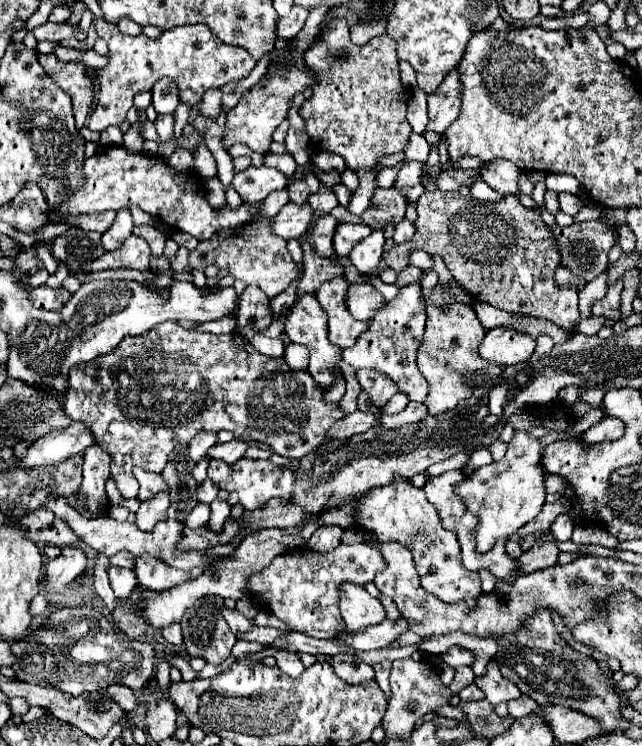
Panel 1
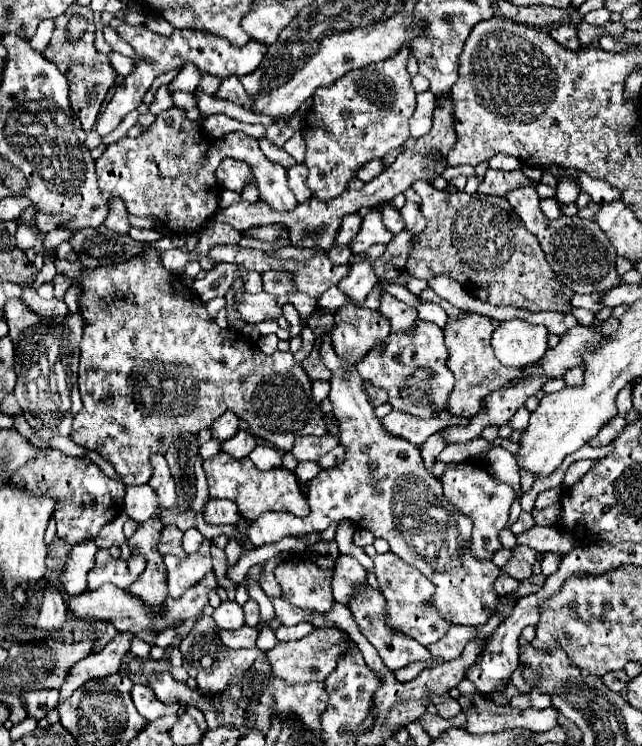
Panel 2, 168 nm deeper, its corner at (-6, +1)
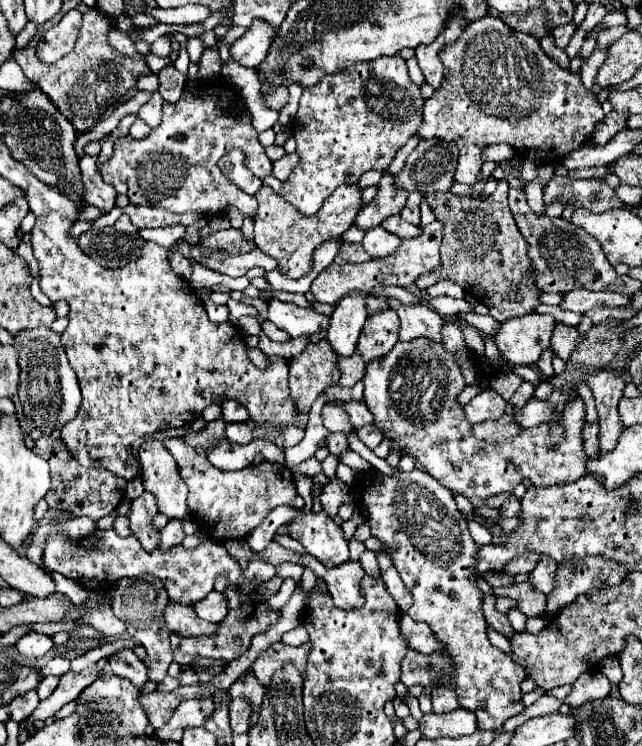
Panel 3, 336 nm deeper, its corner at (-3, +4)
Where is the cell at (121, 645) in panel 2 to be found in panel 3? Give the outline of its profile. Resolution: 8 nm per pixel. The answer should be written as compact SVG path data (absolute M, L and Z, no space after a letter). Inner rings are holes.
M93 664L91 668L87 668L79 674L65 672L59 680L59 686L53 690L53 694L47 700L41 700L39 706L33 710L33 714L25 722L19 724L19 728L25 730L29 724L35 724L37 720L47 720L49 716L53 716L61 706L65 706L67 702L73 702L81 694L81 690L97 678L97 674L99 674L97 664Z

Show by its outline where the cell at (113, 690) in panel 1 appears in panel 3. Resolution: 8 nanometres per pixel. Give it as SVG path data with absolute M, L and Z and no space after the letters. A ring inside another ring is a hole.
M193 684L193 686L179 686L173 692L141 692L139 694L139 704L145 710L149 722L153 728L163 726L165 718L169 718L169 714L173 714L173 710L187 698L197 698L197 694L201 694L201 686Z

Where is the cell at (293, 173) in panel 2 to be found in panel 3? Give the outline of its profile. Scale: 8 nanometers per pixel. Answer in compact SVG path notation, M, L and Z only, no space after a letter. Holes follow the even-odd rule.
M295 152L293 154L287 154L281 160L273 162L273 176L279 178L281 182L285 182L291 176L291 172L295 170L297 164L299 164L299 156Z

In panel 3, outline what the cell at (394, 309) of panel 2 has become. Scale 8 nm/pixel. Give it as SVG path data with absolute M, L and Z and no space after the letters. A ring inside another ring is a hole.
M389 298L389 308L397 312L401 326L399 326L399 340L413 340L413 338L431 338L435 342L441 340L441 326L443 318L431 310L427 304L403 304L397 298Z

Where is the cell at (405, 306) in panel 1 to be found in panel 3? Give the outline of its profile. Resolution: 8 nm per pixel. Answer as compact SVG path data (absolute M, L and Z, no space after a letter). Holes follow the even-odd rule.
M417 338L409 342L397 342L389 354L365 366L363 382L365 382L365 404L371 408L375 416L375 424L385 430L387 438L391 440L397 438L393 448L401 448L413 454L429 476L439 480L441 486L445 486L453 494L463 494L465 498L469 498L475 508L479 508L491 496L515 490L515 486L519 486L523 478L535 480L535 486L557 486L557 484L571 484L585 474L587 458L583 454L583 438L581 438L581 428L585 424L585 406L581 400L573 402L573 406L569 406L569 410L565 412L567 434L565 438L561 438L561 442L553 442L553 438L549 438L547 426L541 424L535 428L521 430L517 438L507 440L503 444L487 444L471 434L471 424L467 422L463 408L455 402L457 394L465 388L463 374L461 370L457 370L453 356L447 350L443 350L443 346L435 340ZM573 452L581 452L581 456L557 458Z

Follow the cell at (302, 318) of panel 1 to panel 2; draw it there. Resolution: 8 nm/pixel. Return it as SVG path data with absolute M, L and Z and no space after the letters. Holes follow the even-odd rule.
M326 339L320 347L320 357L326 363L326 367L332 371L332 391L330 391L330 401L334 405L334 415L340 421L340 443L346 447L346 459L340 465L334 465L330 469L322 469L310 483L308 489L308 503L310 503L310 515L308 517L296 517L290 513L280 513L280 511L268 511L262 513L256 521L250 523L248 529L248 539L254 545L268 545L276 543L288 535L298 535L298 533L312 533L312 531L324 531L332 521L354 521L356 525L368 529L374 533L374 537L386 539L390 545L390 551L408 565L414 565L424 577L428 577L436 591L430 597L430 605L438 609L438 613L450 621L452 625L484 625L494 613L496 613L496 603L498 595L494 591L494 581L500 575L500 569L492 561L476 561L472 557L472 551L468 549L470 535L472 535L472 519L464 517L442 493L442 485L438 479L430 477L424 461L420 457L420 449L412 445L410 441L404 441L400 437L394 437L382 429L380 419L374 415L374 407L370 405L366 393L362 391L362 377L358 371L350 373L350 377L344 377L344 365L346 361L336 357L332 351L330 339Z

